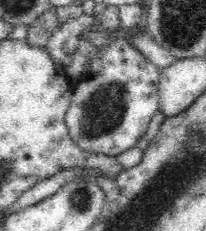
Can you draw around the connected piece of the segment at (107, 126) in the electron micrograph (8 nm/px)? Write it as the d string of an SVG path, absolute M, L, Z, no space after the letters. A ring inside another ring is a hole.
M120 39L98 50L95 57L90 58L86 73L75 83L71 102L64 114L64 124L67 125L70 137L83 150L94 155L116 157L127 148L136 146L137 140L145 134L149 121L159 108L158 80L160 68L147 60L129 41Z

